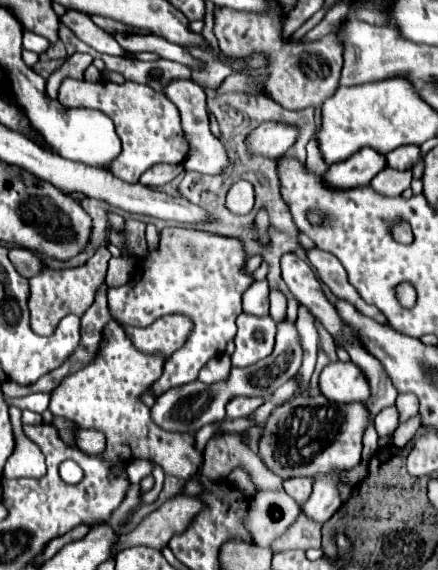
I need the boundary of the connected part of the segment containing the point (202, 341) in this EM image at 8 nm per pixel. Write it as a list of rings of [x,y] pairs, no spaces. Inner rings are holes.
[[[164,228],[160,232],[158,248],[148,250],[148,254],[142,258],[140,272],[136,272],[134,278],[126,286],[108,290],[110,312],[112,312],[114,320],[118,320],[122,324],[150,326],[164,314],[186,314],[194,320],[192,336],[188,338],[184,348],[178,350],[172,356],[172,362],[166,362],[162,376],[152,386],[152,392],[156,392],[160,396],[174,386],[182,386],[182,384],[188,384],[188,382],[196,380],[200,368],[208,360],[222,354],[226,350],[226,344],[230,340],[234,340],[234,336],[236,336],[236,316],[242,312],[240,296],[254,282],[252,274],[244,270],[246,260],[248,260],[248,256],[246,256],[244,244],[238,238],[228,238],[228,236],[202,232],[202,230],[192,232],[192,230],[184,230],[184,228]]]

